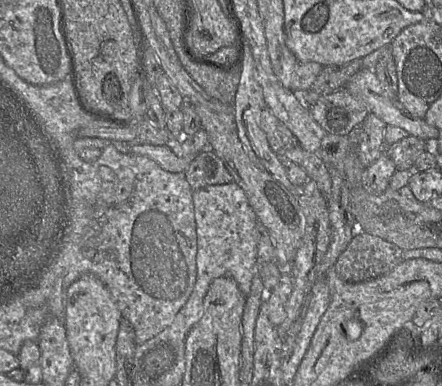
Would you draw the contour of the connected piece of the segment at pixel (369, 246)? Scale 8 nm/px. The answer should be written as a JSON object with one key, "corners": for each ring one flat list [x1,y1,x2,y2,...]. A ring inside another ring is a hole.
{"corners":[[357,230,334,269,345,282,360,283,389,273,403,260,402,252,389,241]]}

